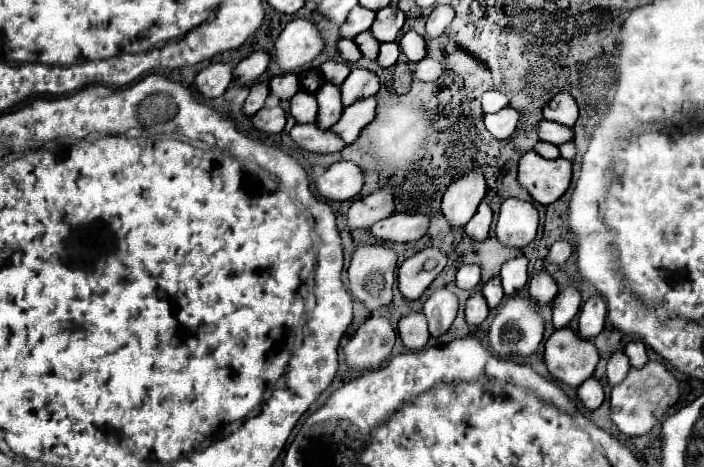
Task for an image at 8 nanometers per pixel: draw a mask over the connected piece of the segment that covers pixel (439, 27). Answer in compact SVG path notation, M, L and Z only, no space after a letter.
M448 5L436 7L436 9L430 13L428 21L426 21L426 33L428 33L430 37L442 35L442 33L448 29L448 25L452 23L452 19L454 19L454 11L452 11Z

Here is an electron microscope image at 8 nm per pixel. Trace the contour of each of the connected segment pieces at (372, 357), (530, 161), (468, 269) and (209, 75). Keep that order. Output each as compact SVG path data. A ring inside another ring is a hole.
M370 317L344 347L350 369L378 369L392 353L396 333L388 319Z
M528 151L518 165L518 181L540 205L550 205L562 197L572 179L572 163L558 157L548 161L536 151Z
M464 265L456 273L456 285L460 289L472 291L480 283L480 267L478 265Z
M214 63L206 67L204 71L200 71L194 79L196 91L204 99L220 97L228 89L230 83L232 83L232 67L228 63Z

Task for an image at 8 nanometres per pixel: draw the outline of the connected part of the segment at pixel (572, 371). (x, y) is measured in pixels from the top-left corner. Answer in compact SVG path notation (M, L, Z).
M566 327L554 331L546 341L544 361L556 381L576 389L582 381L592 377L598 363L598 351L590 341Z

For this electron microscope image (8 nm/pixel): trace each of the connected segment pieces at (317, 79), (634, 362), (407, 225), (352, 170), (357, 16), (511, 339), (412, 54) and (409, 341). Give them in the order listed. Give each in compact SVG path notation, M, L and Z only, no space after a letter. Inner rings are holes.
M318 69L304 71L304 73L300 73L298 79L300 79L300 87L302 87L304 91L308 91L308 93L316 93L318 87L324 83L324 79L322 79L322 75L320 75Z
M632 341L632 343L628 343L626 349L624 349L624 353L628 355L632 367L642 367L642 365L646 365L646 361L648 361L648 357L646 357L646 347L644 347L642 341Z
M392 213L372 225L370 233L382 243L414 243L428 231L428 223L430 219L420 213Z
M350 161L332 163L320 177L316 177L316 189L324 199L348 201L362 189L362 169Z
M354 7L352 13L348 15L348 19L340 25L340 37L344 39L354 39L358 33L364 33L372 27L374 23L374 17L376 13L370 11L370 9L364 9L364 7Z
M510 297L500 309L496 319L490 325L488 331L490 337L490 347L500 355L500 357L510 357L510 355L532 355L540 341L544 339L544 319L538 313L538 305L528 299L528 297Z
M408 31L404 33L404 37L398 43L400 51L408 57L408 61L420 61L422 57L426 57L426 41L416 33L416 31Z
M412 313L408 317L402 317L398 323L398 333L400 333L400 339L406 349L410 349L410 351L424 349L430 339L424 313Z

